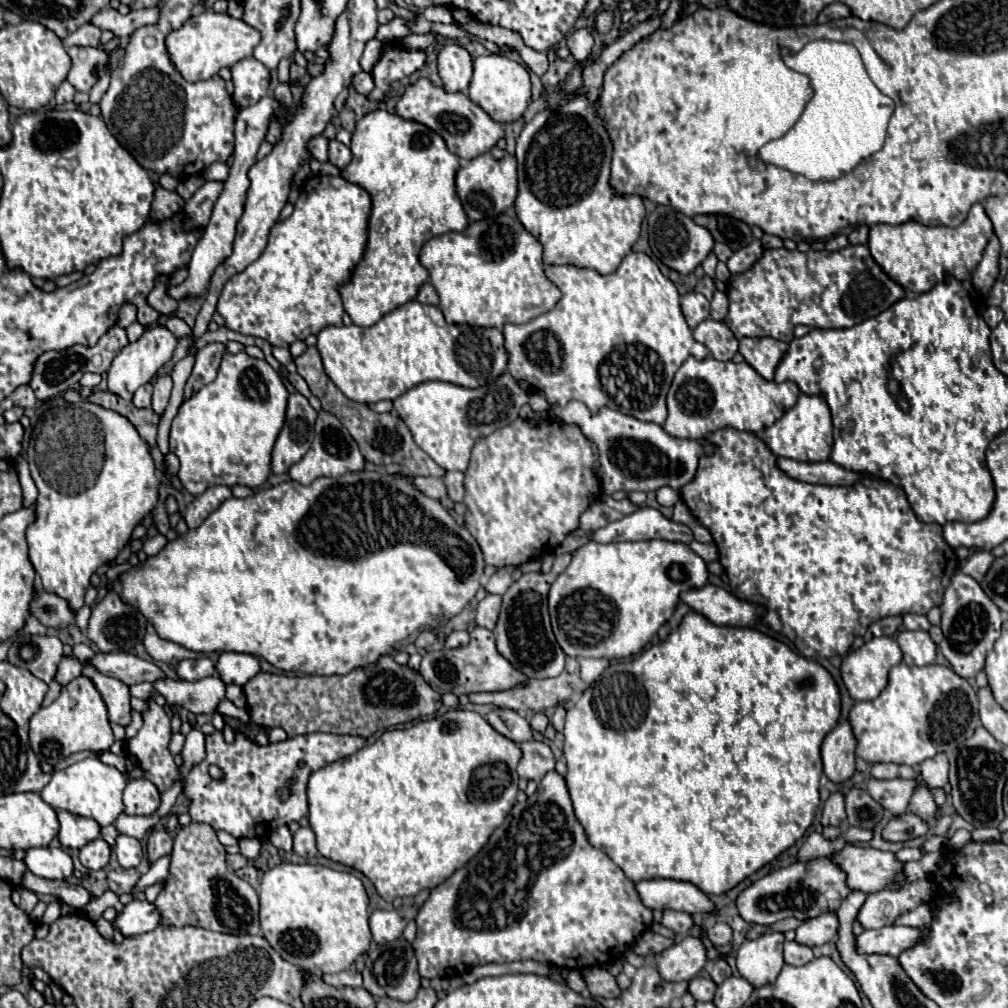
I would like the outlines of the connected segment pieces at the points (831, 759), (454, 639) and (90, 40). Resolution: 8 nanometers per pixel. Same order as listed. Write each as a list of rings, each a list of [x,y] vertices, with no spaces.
[[[850,722],[838,724],[822,742],[822,762],[824,772],[830,780],[842,782],[854,774],[854,750],[856,738]]]
[[[452,632],[448,638],[446,638],[446,648],[458,648],[458,646],[466,646],[470,642],[470,636],[468,632]]]
[[[84,24],[64,40],[64,46],[98,46],[98,44],[100,28],[96,28],[94,24]]]

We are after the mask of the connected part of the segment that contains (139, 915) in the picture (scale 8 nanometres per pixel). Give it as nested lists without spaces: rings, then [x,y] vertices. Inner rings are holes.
[[[134,900],[124,906],[122,914],[112,920],[112,926],[118,926],[124,936],[138,936],[154,930],[162,922],[162,914],[156,904],[148,900]]]

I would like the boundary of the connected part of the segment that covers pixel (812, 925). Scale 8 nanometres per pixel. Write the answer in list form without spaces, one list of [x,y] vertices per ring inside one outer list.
[[[826,912],[822,916],[816,916],[808,922],[804,922],[798,930],[796,930],[796,942],[802,946],[822,946],[830,940],[836,938],[838,932],[838,918],[834,912]]]

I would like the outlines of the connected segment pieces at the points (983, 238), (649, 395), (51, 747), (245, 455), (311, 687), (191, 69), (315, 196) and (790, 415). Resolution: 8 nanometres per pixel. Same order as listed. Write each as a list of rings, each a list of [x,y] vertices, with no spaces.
[[[974,204],[970,208],[968,218],[956,226],[956,228],[948,228],[948,226],[924,226],[920,222],[906,222],[906,224],[898,224],[898,226],[890,226],[890,224],[876,224],[870,228],[870,240],[868,240],[868,248],[872,258],[882,266],[882,270],[896,280],[908,294],[918,296],[924,294],[928,290],[934,288],[934,284],[944,276],[950,274],[956,280],[968,280],[970,274],[974,272],[974,268],[978,266],[984,246],[988,242],[988,238],[992,236],[992,222],[984,210],[982,204]]]
[[[644,252],[626,254],[620,268],[608,276],[576,266],[546,266],[546,278],[552,278],[562,292],[556,308],[528,324],[504,326],[506,350],[510,356],[508,372],[520,388],[528,394],[546,396],[552,406],[566,406],[570,400],[580,400],[592,414],[598,414],[598,410],[606,406],[638,420],[664,424],[668,414],[666,394],[676,370],[688,356],[704,360],[710,354],[706,346],[692,338],[692,330],[680,312],[680,294],[676,286],[662,276],[660,268]]]
[[[86,676],[74,678],[66,688],[62,688],[58,700],[54,700],[48,708],[40,708],[30,720],[30,746],[38,760],[48,762],[50,766],[76,752],[108,750],[112,744],[114,734],[110,728],[106,704],[94,682]]]
[[[246,352],[222,356],[218,376],[186,400],[170,430],[170,452],[180,458],[182,486],[200,496],[210,486],[242,484],[258,488],[270,474],[270,454],[284,426],[290,392],[278,372]]]
[[[382,656],[378,662],[368,664],[364,668],[356,668],[344,676],[286,676],[286,674],[270,674],[260,672],[248,684],[242,686],[246,694],[246,710],[254,724],[260,728],[280,726],[286,730],[288,738],[310,734],[310,732],[330,732],[330,734],[352,734],[368,738],[376,730],[386,730],[396,724],[406,724],[416,718],[432,716],[442,708],[440,694],[432,690],[418,672],[408,666],[396,664],[392,658]]]
[[[208,10],[198,16],[192,16],[180,30],[174,30],[166,38],[166,48],[182,76],[190,82],[198,82],[218,74],[218,70],[224,66],[232,66],[244,58],[250,58],[260,38],[260,32],[248,26],[244,20],[236,20],[228,14],[216,14]]]
[[[312,176],[306,180],[294,204],[294,212],[270,230],[268,246],[262,256],[224,284],[218,298],[218,314],[224,318],[226,328],[260,336],[272,346],[288,348],[292,342],[306,340],[310,334],[318,334],[326,326],[342,326],[344,308],[338,286],[350,278],[354,266],[362,258],[368,238],[366,228],[370,208],[370,194],[342,176]]]
[[[800,394],[794,408],[790,408],[790,412],[786,412],[780,420],[776,420],[774,430],[770,434],[778,438],[778,444],[774,446],[776,456],[786,456],[802,462],[824,462],[830,458],[830,450],[834,442],[830,408],[826,408],[826,402],[820,396]]]

